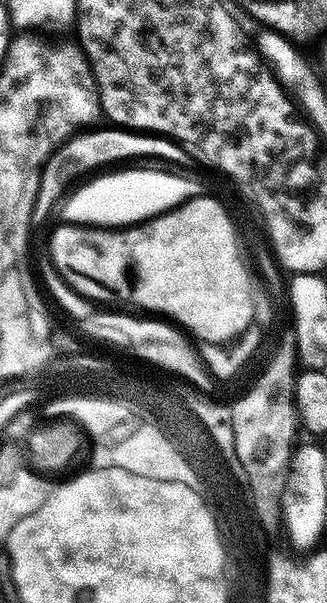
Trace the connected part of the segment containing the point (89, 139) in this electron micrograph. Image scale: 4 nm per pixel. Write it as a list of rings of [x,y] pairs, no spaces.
[[[119,126],[107,127],[100,129],[99,132],[92,132],[96,130],[81,131],[72,139],[64,141],[52,153],[52,157],[46,161],[44,169],[40,171],[38,198],[34,202],[34,210],[32,211],[33,225],[40,226],[40,224],[46,223],[48,215],[51,212],[53,215],[54,209],[61,203],[62,197],[73,185],[93,174],[103,173],[105,170],[132,166],[137,162],[150,162],[151,167],[164,169],[179,176],[192,176],[195,173],[197,161],[184,145],[155,134],[141,134]]]

